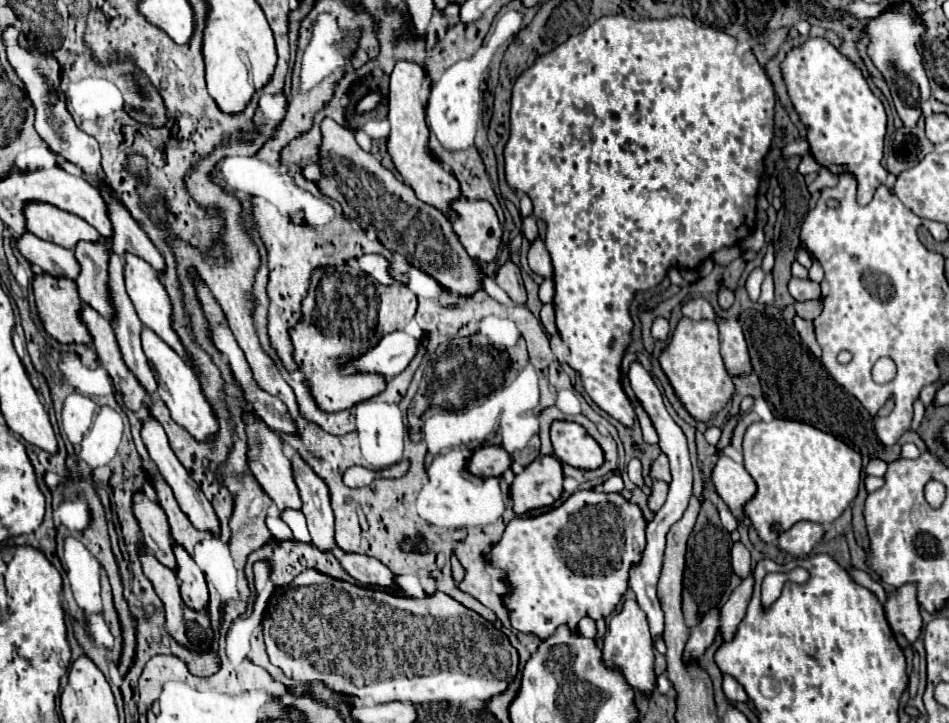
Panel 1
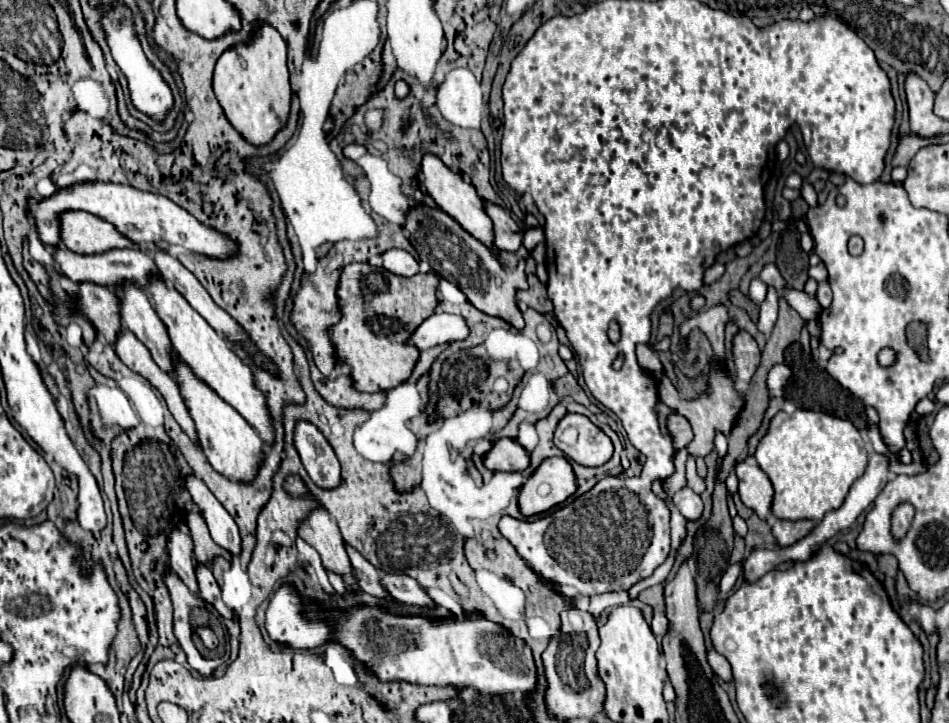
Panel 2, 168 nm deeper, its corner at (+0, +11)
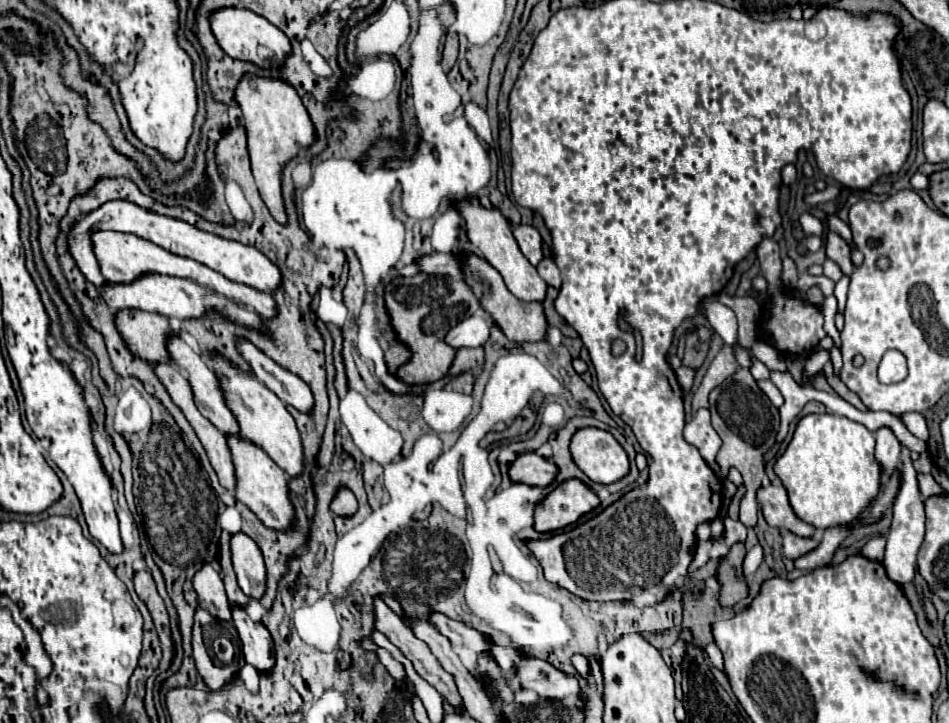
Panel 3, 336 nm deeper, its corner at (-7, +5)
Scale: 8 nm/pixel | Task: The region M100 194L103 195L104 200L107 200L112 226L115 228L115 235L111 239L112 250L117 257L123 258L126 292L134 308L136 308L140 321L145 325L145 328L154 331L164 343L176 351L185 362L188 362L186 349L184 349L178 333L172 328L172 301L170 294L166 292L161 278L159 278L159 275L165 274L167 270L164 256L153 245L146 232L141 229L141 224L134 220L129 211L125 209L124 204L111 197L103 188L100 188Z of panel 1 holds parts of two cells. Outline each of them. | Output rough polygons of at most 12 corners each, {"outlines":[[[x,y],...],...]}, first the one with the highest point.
{"outlines":[[[103,188],[115,235],[113,253],[137,255],[157,274],[166,260],[124,204]],[[123,256],[126,292],[145,328],[185,362],[172,301],[144,259]]]}

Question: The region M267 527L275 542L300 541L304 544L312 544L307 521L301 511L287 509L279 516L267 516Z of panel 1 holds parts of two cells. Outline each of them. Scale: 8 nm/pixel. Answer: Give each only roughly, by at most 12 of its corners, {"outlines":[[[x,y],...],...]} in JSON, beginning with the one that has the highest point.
{"outlines":[[[301,511],[279,514],[292,530],[295,541],[312,544],[307,521]],[[267,516],[275,542],[295,541],[292,530],[279,516]]]}

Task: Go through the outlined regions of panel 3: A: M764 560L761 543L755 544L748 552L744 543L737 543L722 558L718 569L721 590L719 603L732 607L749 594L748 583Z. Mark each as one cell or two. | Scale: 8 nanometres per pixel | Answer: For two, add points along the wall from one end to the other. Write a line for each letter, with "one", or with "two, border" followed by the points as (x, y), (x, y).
A: two, border (746, 551), (742, 561), (742, 573), (748, 582)

